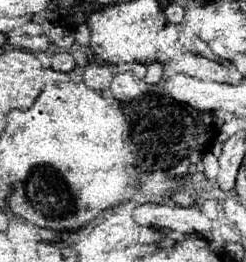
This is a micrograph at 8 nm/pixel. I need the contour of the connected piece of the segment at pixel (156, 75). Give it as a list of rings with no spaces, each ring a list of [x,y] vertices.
[[[151,62],[147,68],[145,82],[147,84],[159,84],[163,80],[163,64],[161,62]]]

